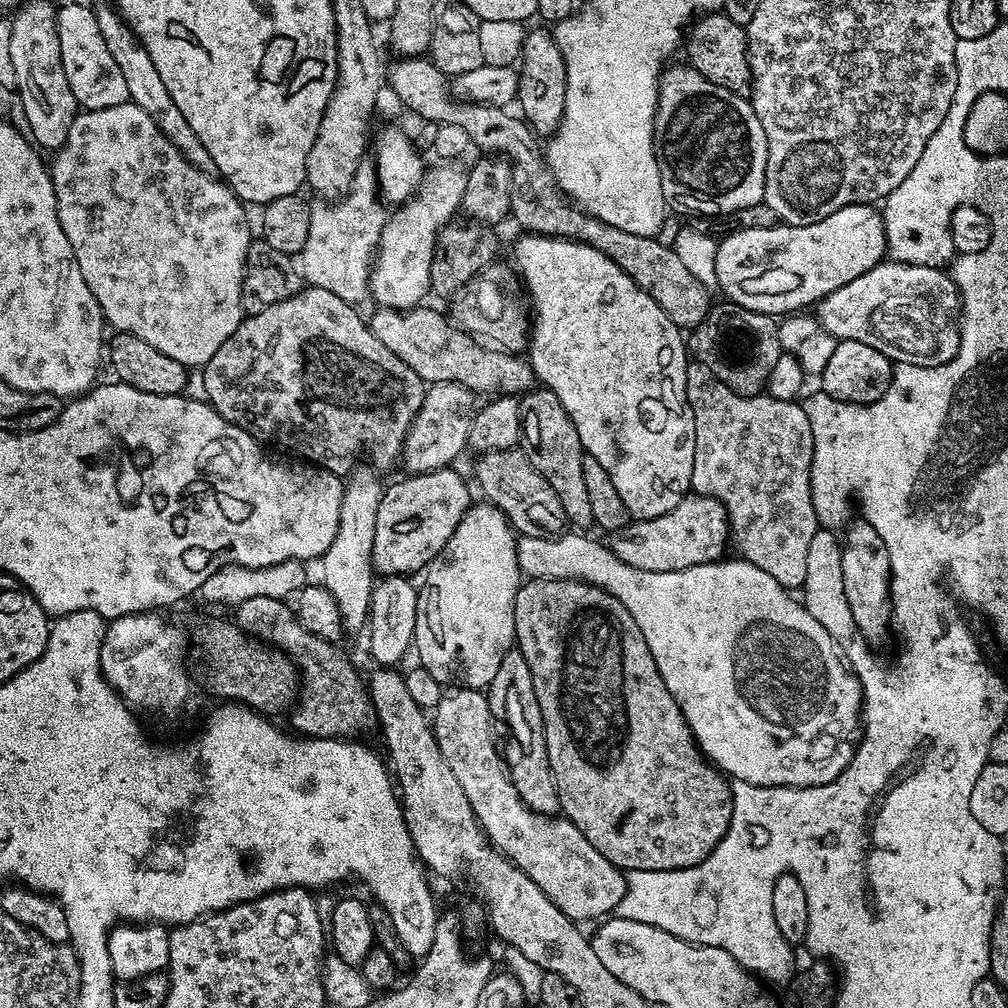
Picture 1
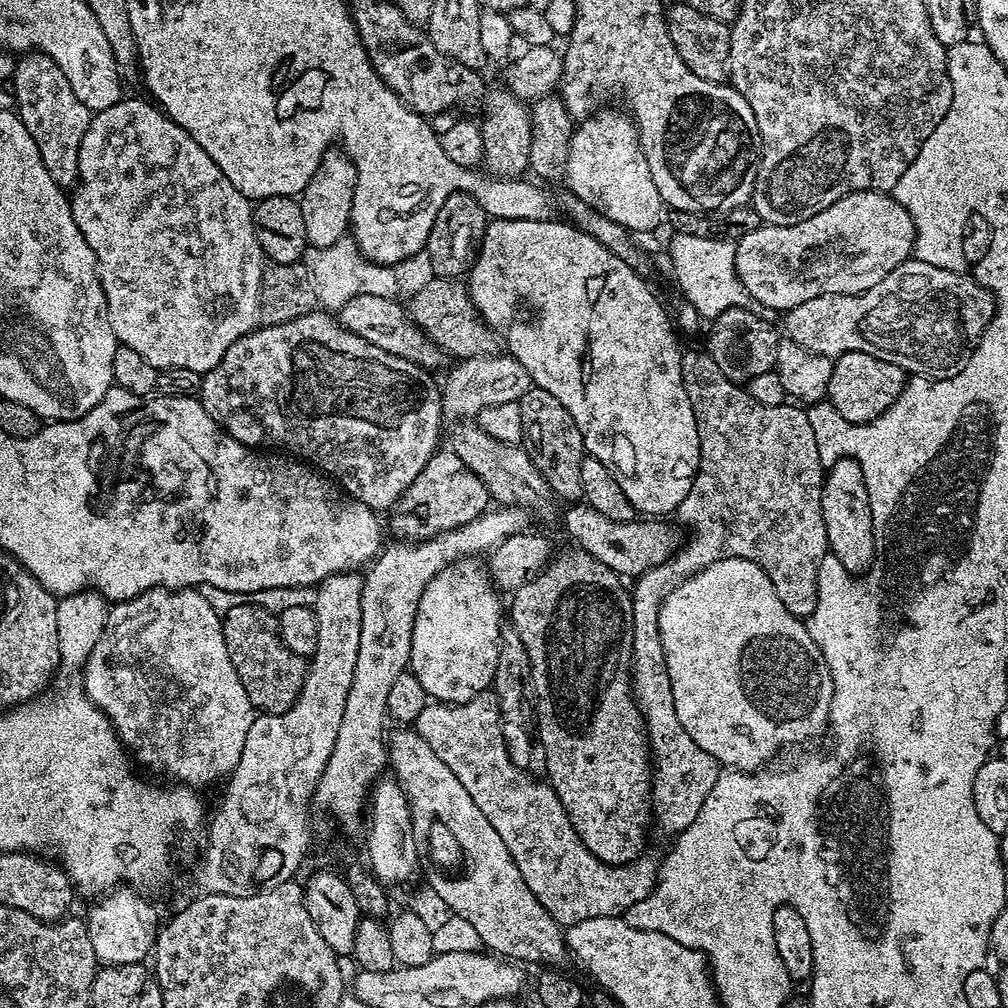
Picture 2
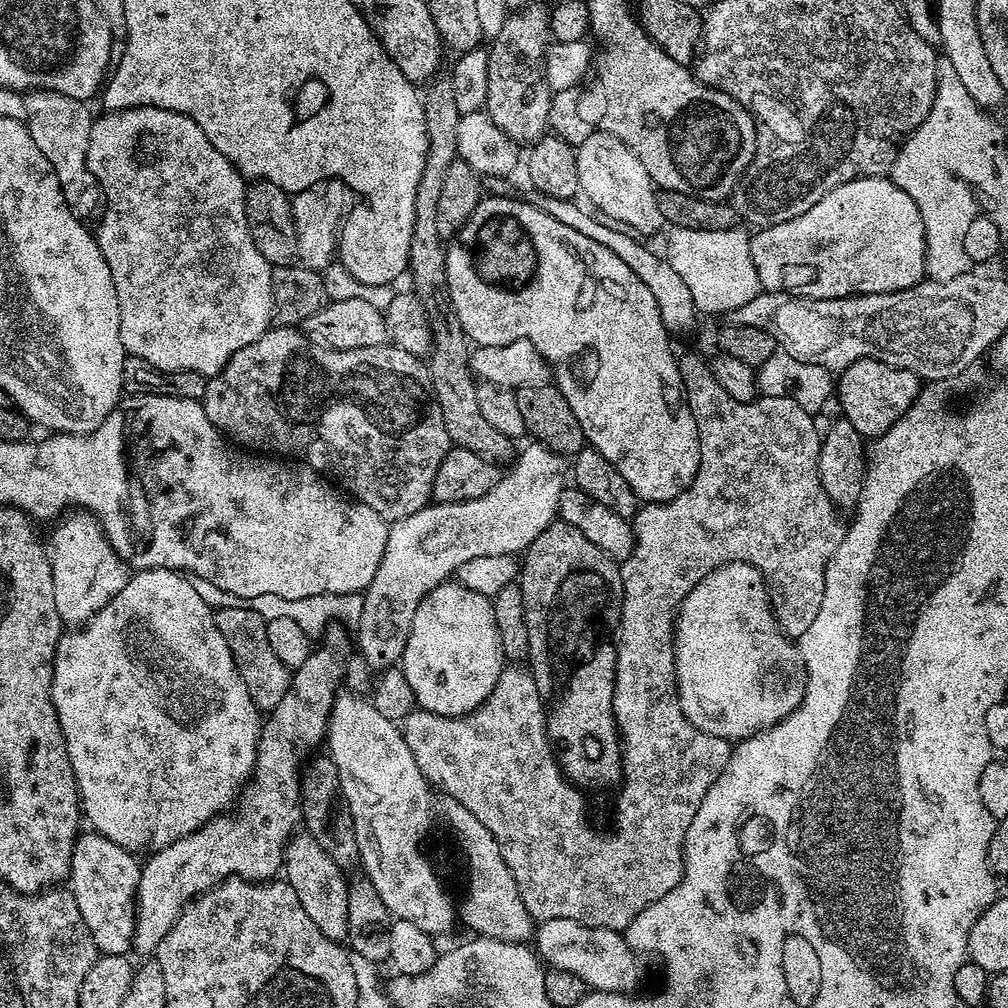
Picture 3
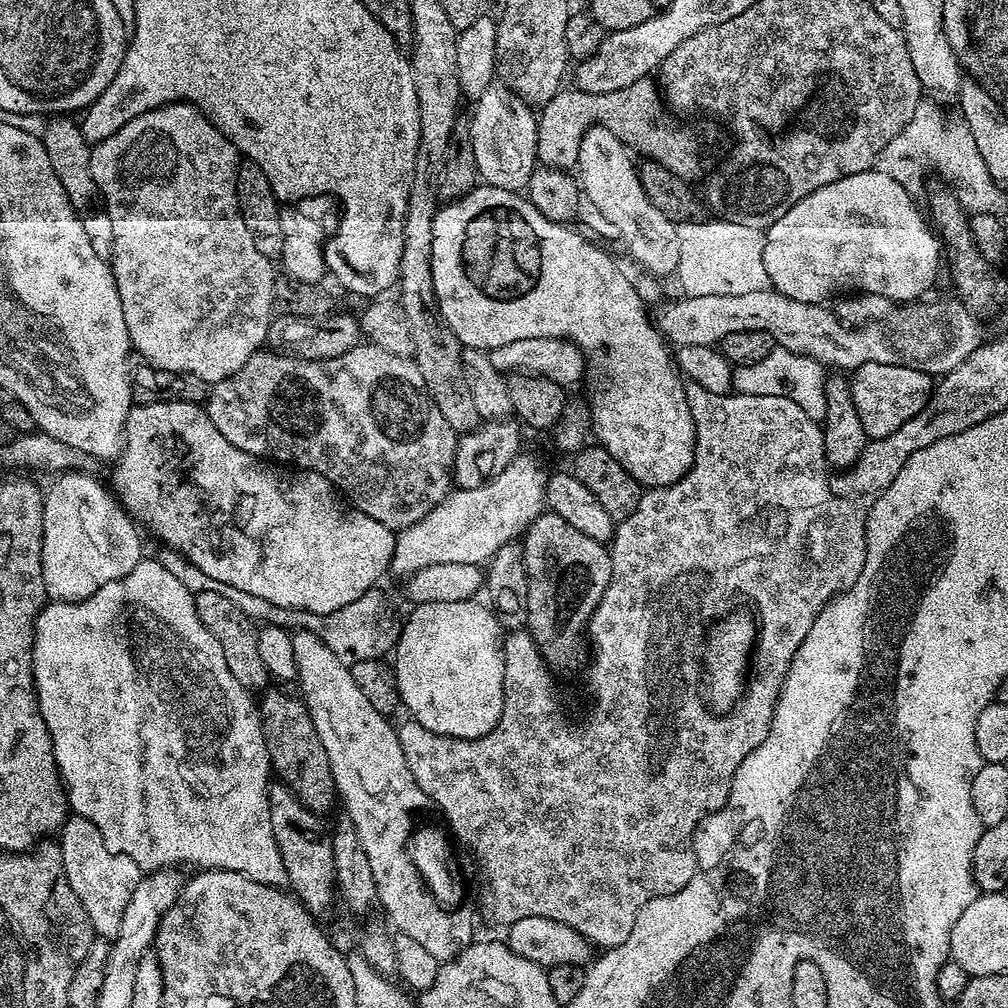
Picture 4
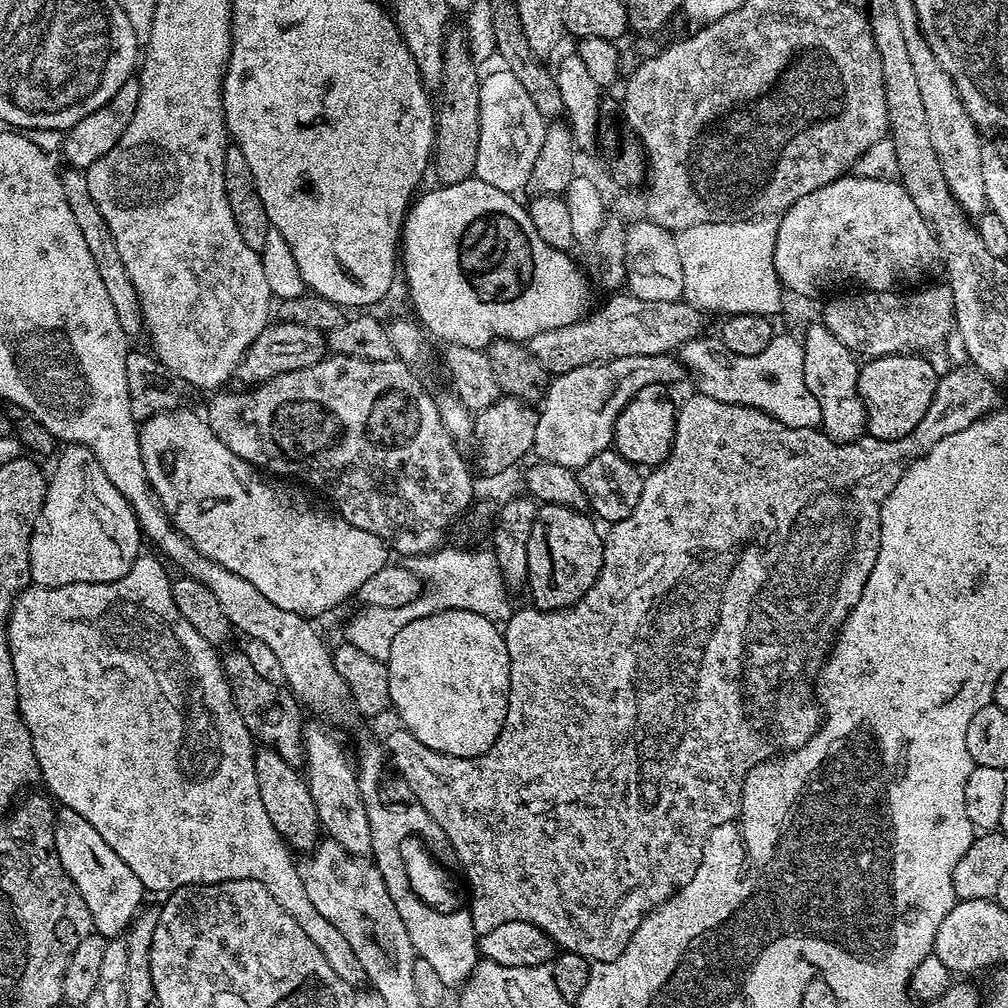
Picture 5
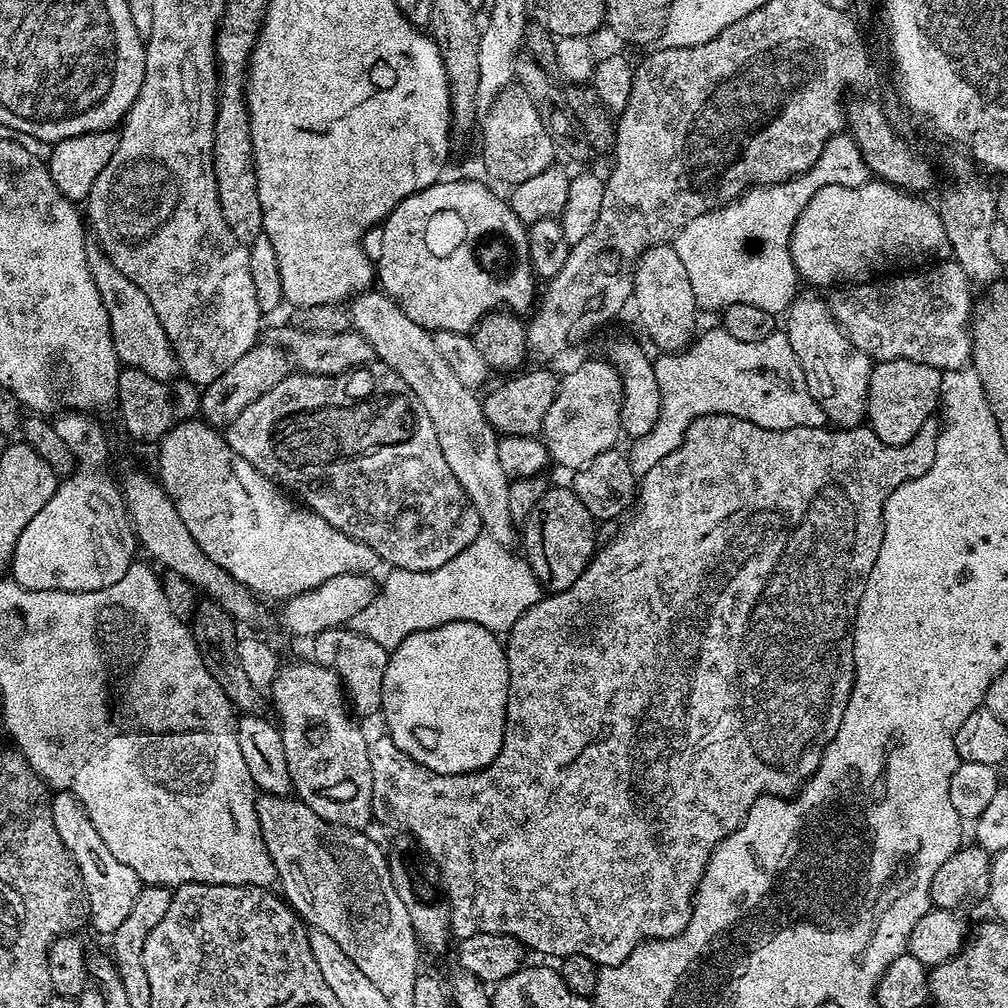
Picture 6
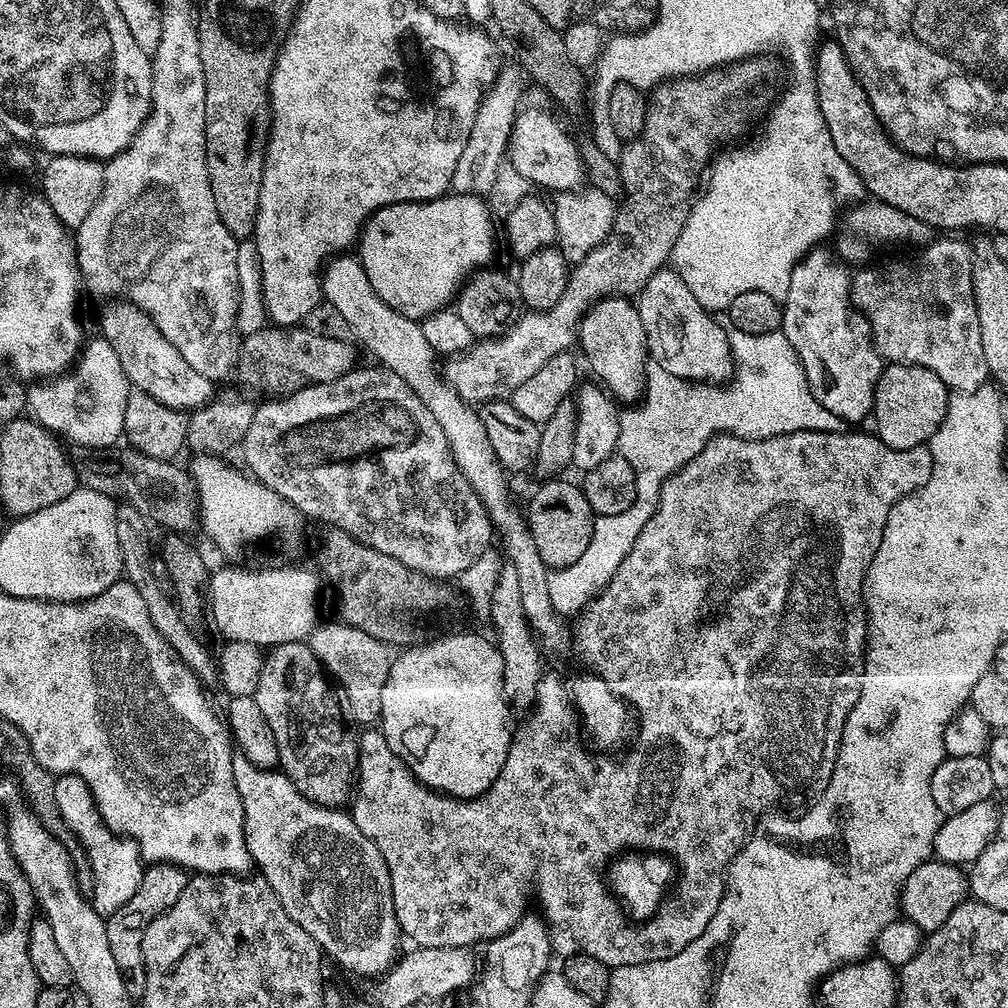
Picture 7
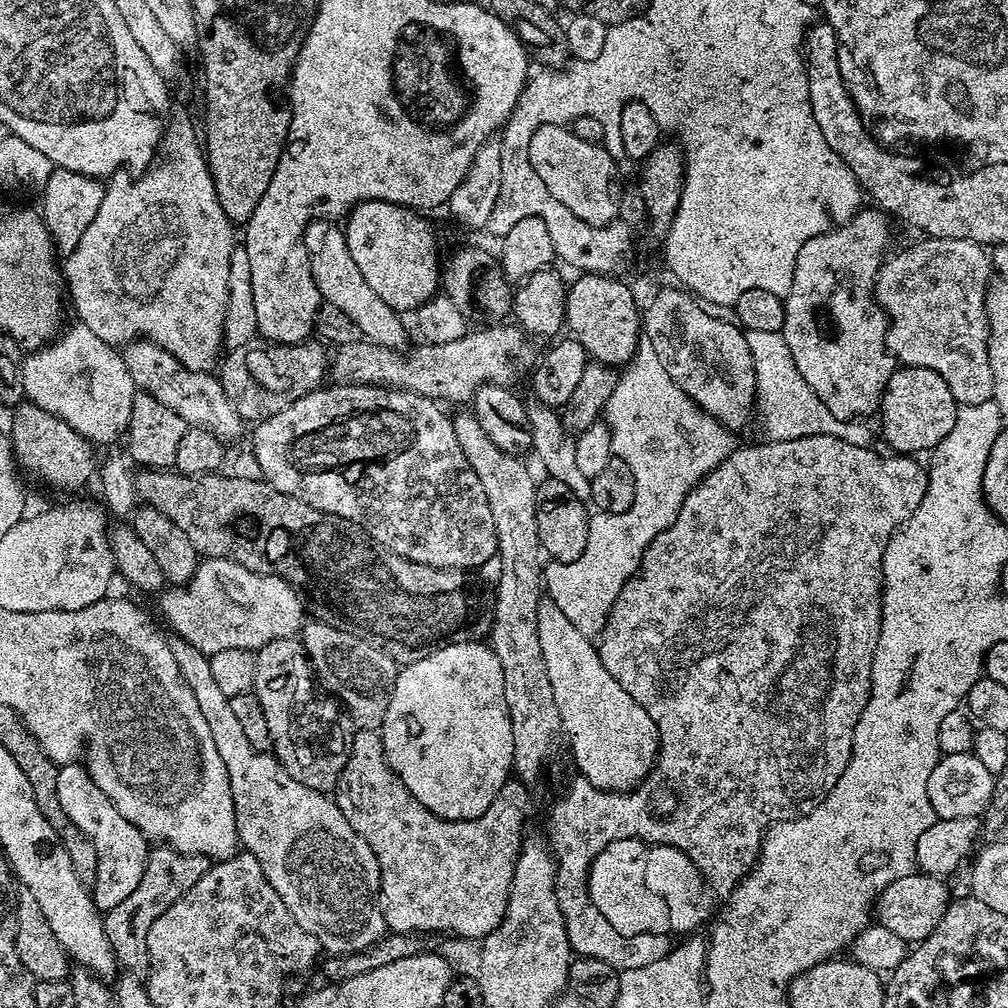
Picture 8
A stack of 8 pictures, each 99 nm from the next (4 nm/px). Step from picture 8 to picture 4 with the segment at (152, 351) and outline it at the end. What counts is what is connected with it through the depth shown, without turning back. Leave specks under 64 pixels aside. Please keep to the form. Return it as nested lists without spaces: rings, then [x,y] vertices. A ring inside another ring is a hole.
[[[52,118],[47,121],[48,129],[42,132],[46,146],[46,154],[50,154],[50,166],[54,166],[54,174],[58,174],[58,182],[62,182],[62,190],[66,190],[66,198],[70,198],[70,206],[80,215],[82,230],[90,237],[90,246],[102,259],[111,261],[114,246],[114,226],[110,222],[107,211],[103,207],[96,208],[98,193],[94,174],[90,174],[91,147],[80,133],[79,123],[72,118]]]

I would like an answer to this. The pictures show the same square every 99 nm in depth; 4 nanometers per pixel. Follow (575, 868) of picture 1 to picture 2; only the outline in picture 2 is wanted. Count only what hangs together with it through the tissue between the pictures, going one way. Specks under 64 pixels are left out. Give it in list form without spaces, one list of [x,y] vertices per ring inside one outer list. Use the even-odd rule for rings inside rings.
[[[495,691],[479,692],[470,702],[461,704],[441,704],[430,702],[418,714],[414,722],[414,730],[430,745],[430,750],[454,770],[458,782],[470,790],[470,798],[490,818],[490,826],[502,834],[502,842],[506,842],[506,850],[514,858],[518,870],[522,870],[522,878],[526,878],[526,886],[530,886],[530,894],[546,906],[546,910],[562,926],[577,924],[586,918],[602,918],[603,916],[620,916],[627,912],[634,902],[642,902],[652,893],[658,879],[658,864],[651,860],[648,854],[641,855],[639,860],[630,864],[607,864],[598,859],[590,850],[586,850],[584,843],[578,838],[558,794],[551,784],[539,784],[535,775],[523,772],[512,761],[508,753],[508,744],[504,741],[505,725],[500,713],[500,700]]]

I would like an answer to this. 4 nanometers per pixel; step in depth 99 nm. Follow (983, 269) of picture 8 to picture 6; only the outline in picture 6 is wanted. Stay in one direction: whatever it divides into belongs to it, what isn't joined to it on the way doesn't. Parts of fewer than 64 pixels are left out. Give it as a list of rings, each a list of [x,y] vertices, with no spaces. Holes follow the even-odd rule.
[[[954,258],[941,259],[928,267],[923,270],[912,270],[907,274],[873,278],[866,284],[850,284],[831,289],[832,297],[827,297],[826,303],[832,311],[832,316],[846,334],[846,338],[850,338],[850,342],[854,342],[854,346],[858,346],[858,350],[872,357],[873,361],[913,360],[941,370],[964,368],[971,361],[970,319],[974,307],[973,285]]]

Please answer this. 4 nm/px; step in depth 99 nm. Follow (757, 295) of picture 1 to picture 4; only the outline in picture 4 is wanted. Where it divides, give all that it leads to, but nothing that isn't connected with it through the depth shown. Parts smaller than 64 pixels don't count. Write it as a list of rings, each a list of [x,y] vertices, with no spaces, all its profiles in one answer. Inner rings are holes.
[[[875,170],[838,178],[838,182],[830,182],[830,186],[822,186],[818,190],[814,190],[814,194],[806,194],[806,198],[802,198],[802,202],[790,206],[790,210],[786,210],[786,214],[782,214],[782,218],[778,218],[778,222],[774,222],[764,232],[762,262],[766,266],[769,285],[775,291],[786,294],[786,298],[794,298],[798,302],[807,304],[824,304],[835,292],[840,292],[839,294],[869,292],[893,302],[916,302],[927,297],[929,295],[927,292],[936,284],[936,275],[940,272],[940,264],[942,268],[942,244],[933,225],[927,219],[924,221],[920,217],[920,212],[912,200],[915,200],[913,193],[905,190],[898,182],[894,182],[894,178]]]

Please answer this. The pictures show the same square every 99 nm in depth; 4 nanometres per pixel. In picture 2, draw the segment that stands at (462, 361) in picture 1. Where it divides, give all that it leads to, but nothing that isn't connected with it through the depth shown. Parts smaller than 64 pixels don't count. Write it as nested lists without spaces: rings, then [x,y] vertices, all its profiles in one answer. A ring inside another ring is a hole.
[[[359,294],[339,308],[338,319],[346,330],[358,334],[358,338],[366,338],[366,342],[386,350],[386,354],[406,358],[406,362],[414,362],[419,368],[436,370],[436,367],[446,360],[445,353],[441,352],[440,347],[412,321],[407,307],[400,303],[399,299],[392,300],[373,294]]]

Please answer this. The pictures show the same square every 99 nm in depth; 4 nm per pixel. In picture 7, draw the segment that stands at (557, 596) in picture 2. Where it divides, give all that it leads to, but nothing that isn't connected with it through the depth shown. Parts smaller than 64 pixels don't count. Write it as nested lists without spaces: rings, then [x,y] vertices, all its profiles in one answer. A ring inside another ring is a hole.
[[[553,478],[541,483],[526,507],[528,529],[534,538],[534,546],[538,546],[538,554],[550,570],[574,566],[574,562],[586,554],[586,546],[590,546],[592,537],[594,514],[590,510],[590,502],[586,502],[584,489],[579,483],[571,484],[564,479]]]

